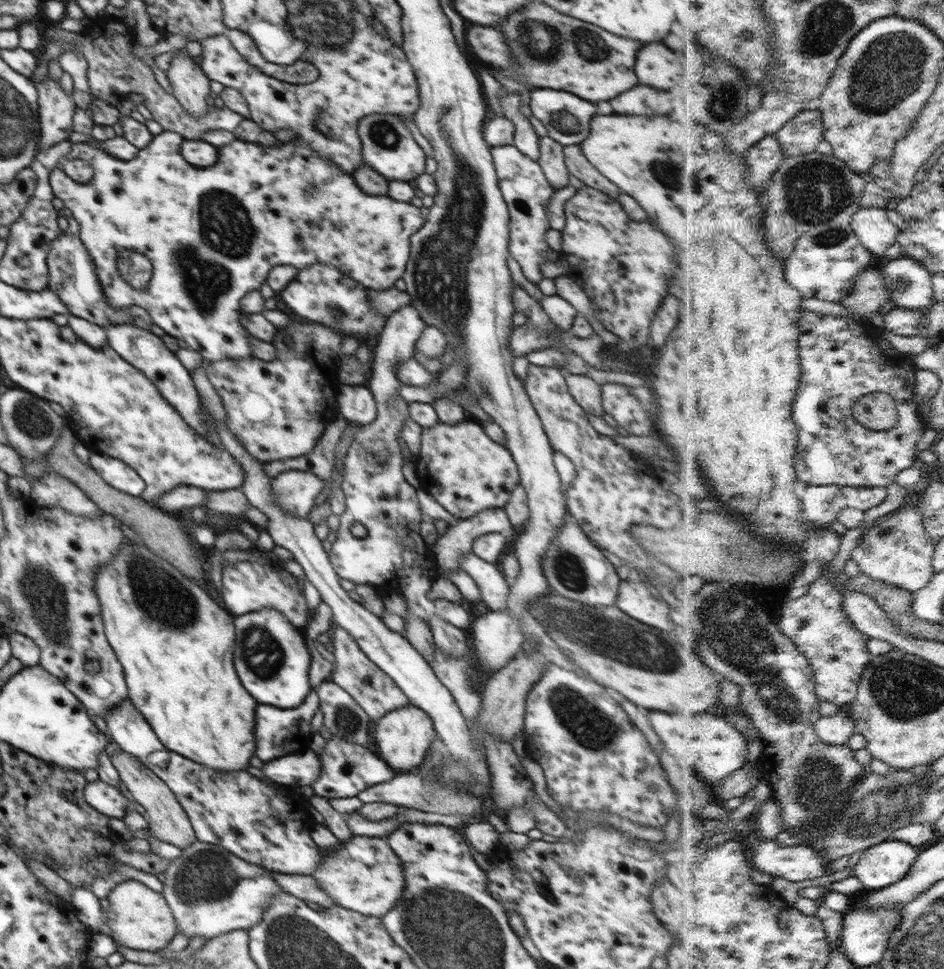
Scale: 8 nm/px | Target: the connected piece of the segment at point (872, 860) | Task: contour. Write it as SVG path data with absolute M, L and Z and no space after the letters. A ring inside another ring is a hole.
M892 838L864 851L853 874L862 880L867 889L886 889L909 877L923 850Z

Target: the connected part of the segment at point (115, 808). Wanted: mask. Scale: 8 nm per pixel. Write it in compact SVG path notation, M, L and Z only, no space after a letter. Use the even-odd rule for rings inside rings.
M100 780L88 783L84 787L83 794L84 799L92 808L108 818L122 820L126 816L126 810L133 808L133 805L130 804L120 789Z

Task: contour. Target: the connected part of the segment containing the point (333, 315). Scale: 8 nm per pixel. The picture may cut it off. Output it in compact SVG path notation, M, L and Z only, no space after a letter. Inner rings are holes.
M314 264L298 270L298 275L279 294L282 302L298 316L346 335L366 336L372 340L382 334L387 322L386 317L370 307L367 289L330 265Z

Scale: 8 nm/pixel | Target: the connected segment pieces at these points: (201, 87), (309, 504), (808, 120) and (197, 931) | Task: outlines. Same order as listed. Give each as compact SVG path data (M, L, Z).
M178 50L178 54L170 60L166 71L167 78L174 91L176 100L196 118L205 117L210 96L210 79L202 68L194 62L186 50Z
M287 470L272 478L275 502L288 514L307 519L326 482L308 470Z
M815 106L804 109L777 137L781 139L786 157L816 152L818 146L827 140L824 113Z
M197 840L181 851L178 858L169 862L162 894L174 915L177 932L183 932L189 940L195 936L207 940L232 930L248 930L262 920L269 900L283 891L272 872L238 858L220 845Z

